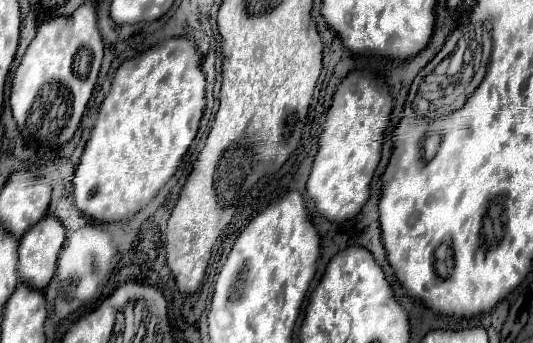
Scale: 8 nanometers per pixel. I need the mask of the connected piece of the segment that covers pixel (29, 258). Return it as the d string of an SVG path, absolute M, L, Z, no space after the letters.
M52 215L40 219L36 227L30 227L22 235L18 249L20 255L18 273L22 283L28 283L38 291L46 289L54 275L64 235L66 235L64 225Z

